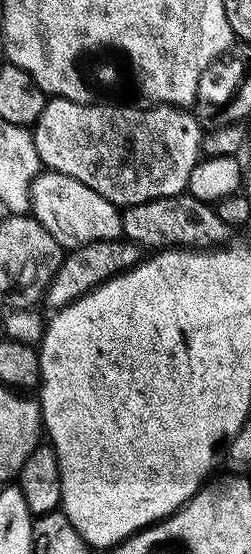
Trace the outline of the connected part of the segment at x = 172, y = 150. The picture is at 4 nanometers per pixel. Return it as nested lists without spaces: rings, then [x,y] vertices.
[[[49,99],[31,129],[41,165],[49,172],[66,174],[82,182],[82,186],[90,186],[94,194],[102,194],[106,202],[121,210],[142,202],[181,195],[187,189],[190,170],[194,170],[202,158],[202,125],[199,119],[189,109],[171,104],[140,106],[144,108],[120,107],[124,106],[116,102],[79,104],[73,100]]]

